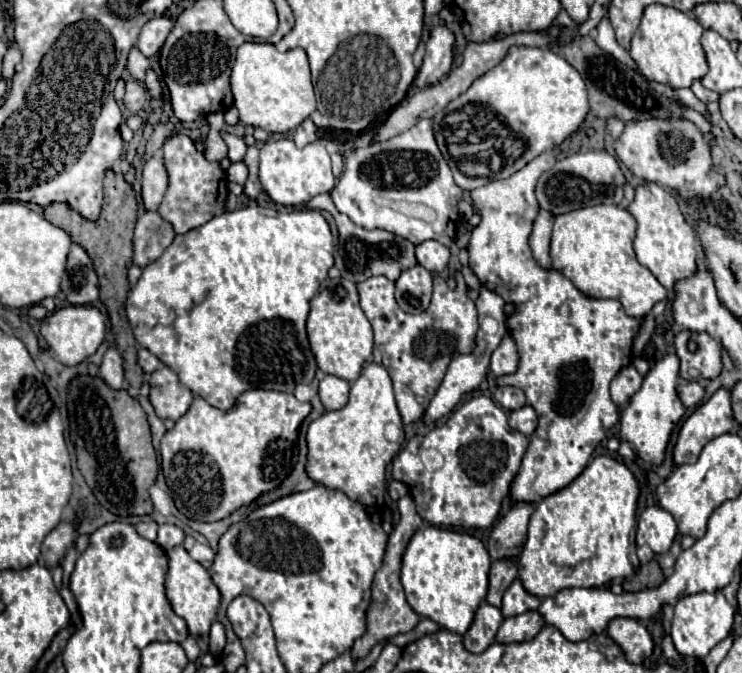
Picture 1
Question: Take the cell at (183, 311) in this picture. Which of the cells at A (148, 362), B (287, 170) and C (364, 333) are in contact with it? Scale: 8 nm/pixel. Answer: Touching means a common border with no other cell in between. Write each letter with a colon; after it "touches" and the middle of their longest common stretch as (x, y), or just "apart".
A: touches (156, 356)
B: touches (293, 208)
C: touches (305, 324)

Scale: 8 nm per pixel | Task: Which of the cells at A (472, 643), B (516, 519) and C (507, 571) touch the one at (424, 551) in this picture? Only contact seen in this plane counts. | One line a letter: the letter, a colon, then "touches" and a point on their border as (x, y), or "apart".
A: touches (473, 617)
B: touches (487, 550)
C: touches (488, 580)

